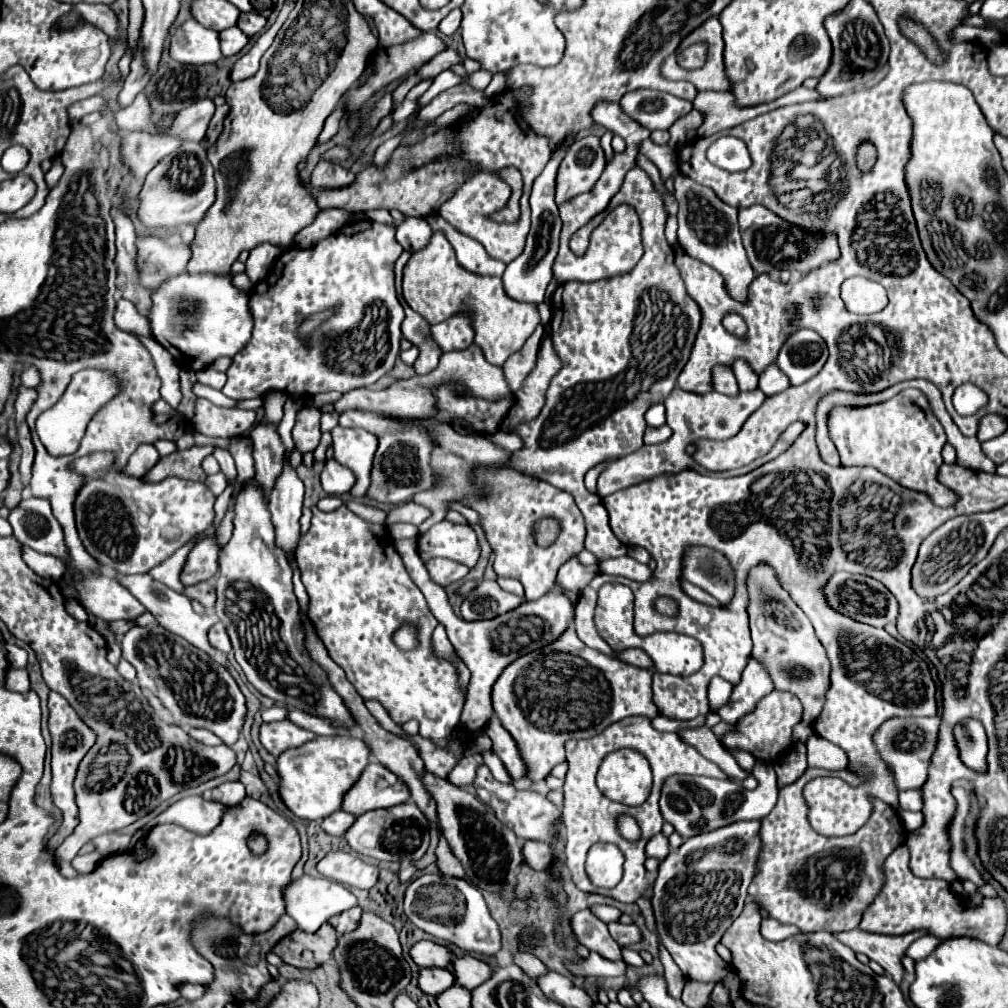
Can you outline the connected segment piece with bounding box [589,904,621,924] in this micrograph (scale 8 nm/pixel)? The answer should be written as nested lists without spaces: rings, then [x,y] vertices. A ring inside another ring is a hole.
[[[597,904],[597,906],[589,906],[589,910],[593,908],[593,914],[597,914],[597,918],[601,918],[605,924],[611,920],[617,920],[621,916],[621,912],[613,906],[607,906],[607,904]]]

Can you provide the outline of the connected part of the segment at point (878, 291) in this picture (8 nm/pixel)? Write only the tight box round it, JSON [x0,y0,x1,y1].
[841,276,887,314]

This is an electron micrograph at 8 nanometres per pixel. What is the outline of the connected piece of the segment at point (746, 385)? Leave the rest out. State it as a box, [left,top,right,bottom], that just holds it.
[733,360,757,390]

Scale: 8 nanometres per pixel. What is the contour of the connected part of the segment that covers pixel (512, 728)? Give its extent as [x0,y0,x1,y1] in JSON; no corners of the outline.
[493,622,659,784]

